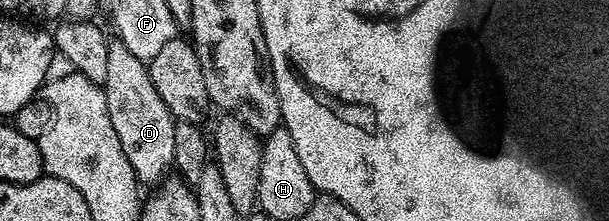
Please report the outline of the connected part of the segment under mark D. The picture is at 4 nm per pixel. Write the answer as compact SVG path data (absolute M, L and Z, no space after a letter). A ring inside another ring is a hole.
M112 41L109 48L109 76L101 85L107 97L109 120L113 120L113 129L117 132L117 140L121 140L121 149L133 166L139 183L151 188L168 177L174 167L173 136L177 120L169 108L165 108L165 100L161 100L157 88L153 88L147 67L148 63L133 56L123 42Z

